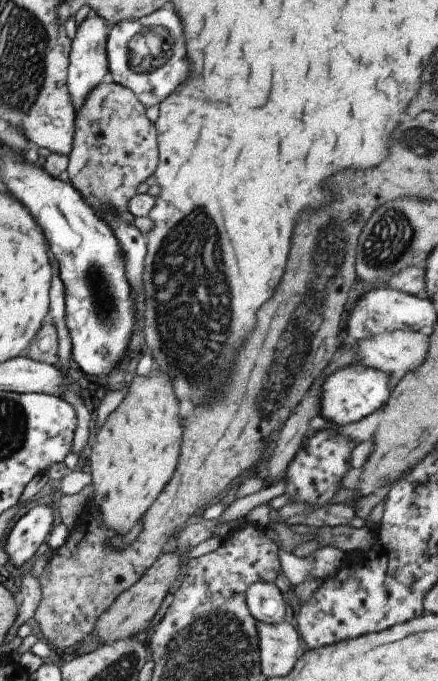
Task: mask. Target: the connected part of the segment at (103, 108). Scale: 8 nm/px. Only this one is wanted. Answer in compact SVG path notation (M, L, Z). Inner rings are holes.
M109 79L100 81L87 94L83 105L75 110L75 133L67 172L69 181L83 196L83 199L100 213L111 209L118 217L127 218L134 222L135 216L128 210L131 198L137 195L136 189L146 178L155 174L159 163L159 148L157 145L157 128L146 117L146 107L136 98L136 95L125 86L110 82Z

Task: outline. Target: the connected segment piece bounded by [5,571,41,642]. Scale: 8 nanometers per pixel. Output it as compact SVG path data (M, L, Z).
M32 571L28 572L22 578L19 589L19 614L17 620L13 624L14 628L10 627L10 630L5 636L6 642L10 642L10 640L16 638L16 630L18 630L18 626L25 623L26 620L33 618L35 610L41 602L41 584L39 583L39 578L36 577Z

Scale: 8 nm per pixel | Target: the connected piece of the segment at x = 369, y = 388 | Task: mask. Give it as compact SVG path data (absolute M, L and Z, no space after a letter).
M351 364L338 368L322 384L322 396L319 396L322 416L330 425L341 427L372 414L387 403L390 396L388 378L389 374L364 365Z

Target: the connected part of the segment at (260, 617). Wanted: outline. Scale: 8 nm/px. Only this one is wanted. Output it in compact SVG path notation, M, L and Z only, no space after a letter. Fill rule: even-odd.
M256 581L245 592L245 601L252 616L259 622L284 622L286 601L274 583Z

